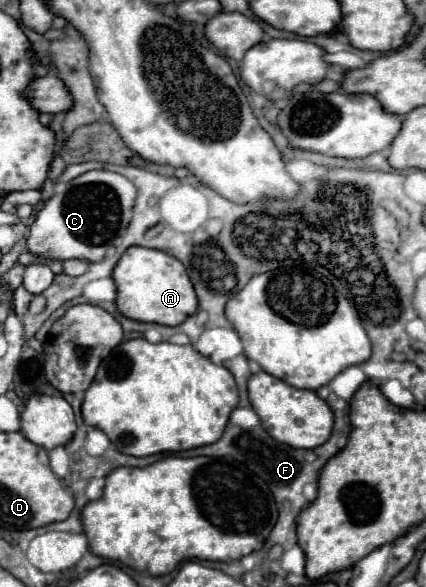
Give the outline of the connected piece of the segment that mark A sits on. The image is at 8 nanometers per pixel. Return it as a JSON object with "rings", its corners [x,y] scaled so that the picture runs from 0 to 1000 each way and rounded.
{"rings":[[[303,421],[265,462],[265,479],[275,486],[275,526],[303,543],[373,554],[425,554],[462,530],[462,503],[430,448],[387,428]]]}

